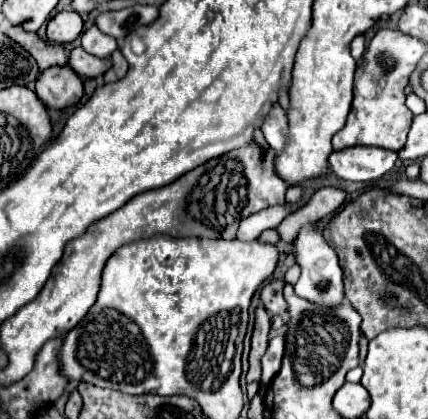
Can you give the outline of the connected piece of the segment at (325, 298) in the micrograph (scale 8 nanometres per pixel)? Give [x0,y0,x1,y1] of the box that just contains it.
[293,222,343,304]

